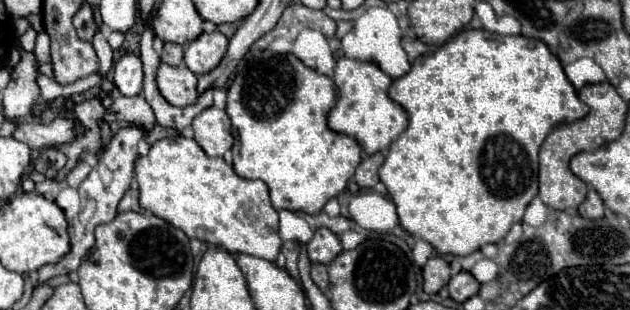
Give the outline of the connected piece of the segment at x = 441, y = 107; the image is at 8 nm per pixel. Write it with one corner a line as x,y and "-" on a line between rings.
463,30
457,36
453,36
449,42
445,42
433,54
417,58
405,76
393,80
393,84
389,88
389,96
405,108
405,112
409,116
409,126
395,142
391,142
389,154
381,166
379,178
387,186
387,192
397,206
401,226
411,236
427,240
437,252
455,254
455,256
467,256
467,254
479,250
483,244
503,240
507,236
509,228
513,224
521,222
527,204
537,194
537,168
539,168
537,154
539,154
539,148
541,148
545,136
557,124
575,122
575,120
581,120
589,114
589,106
579,100
577,90
573,88
573,84
567,80
567,76
563,72
563,64
559,62
557,56
551,54
551,50
547,48
545,42
535,40
535,38
527,38
527,36
497,36
497,34
481,32
481,30

